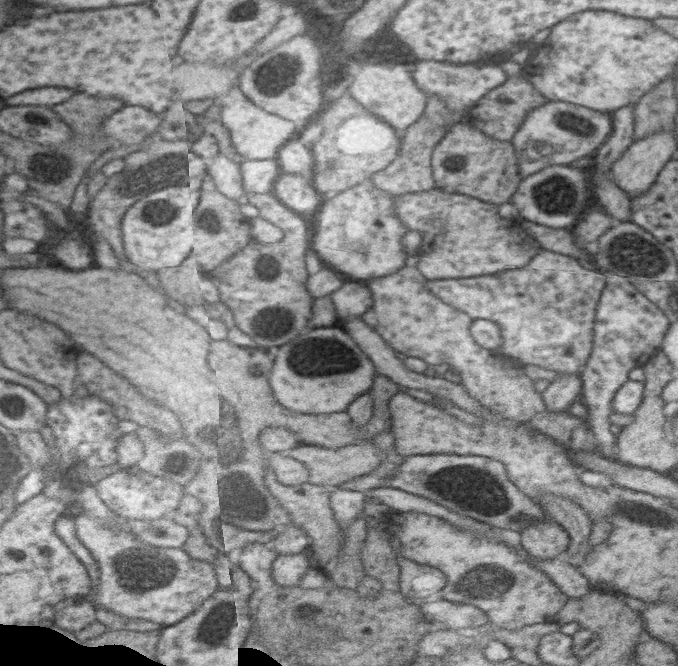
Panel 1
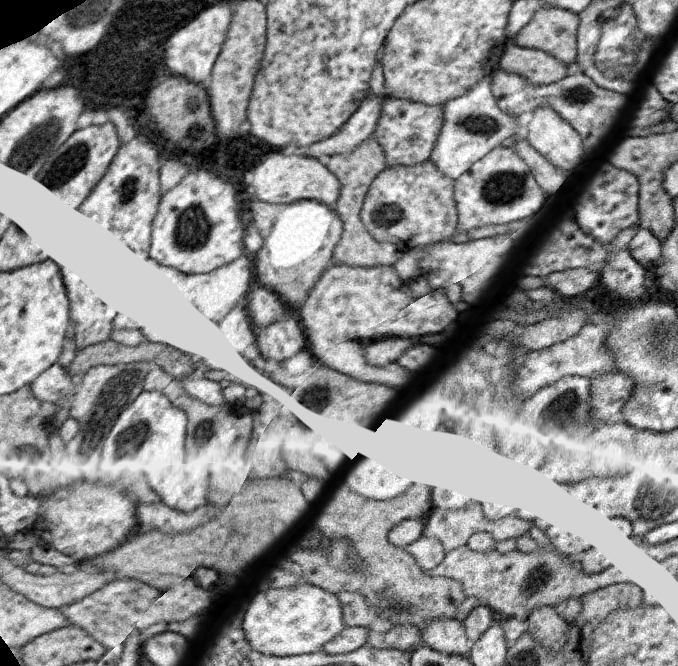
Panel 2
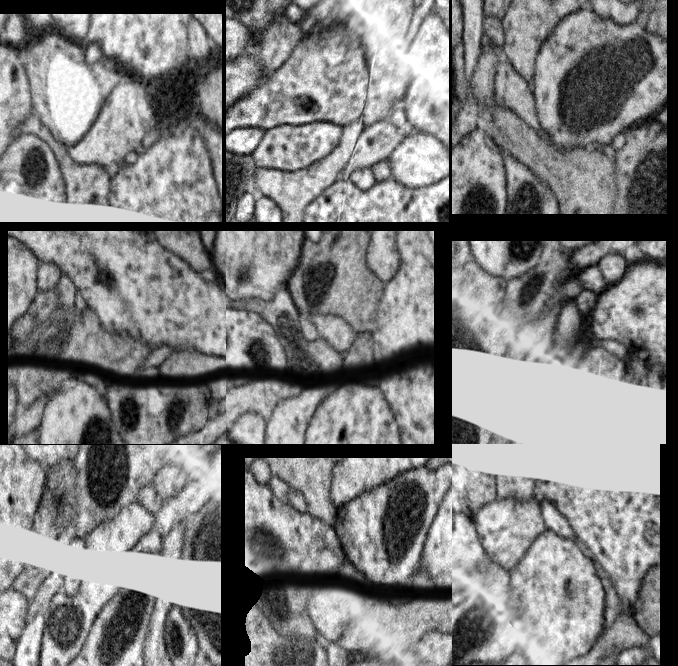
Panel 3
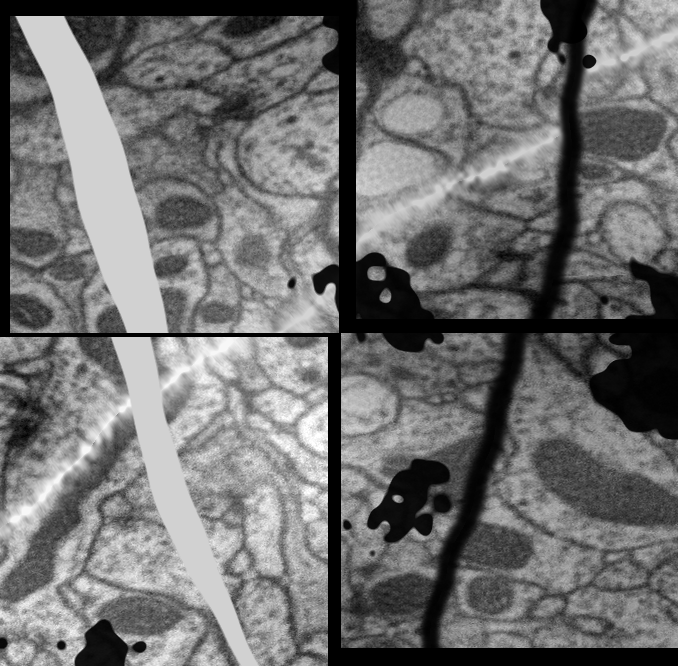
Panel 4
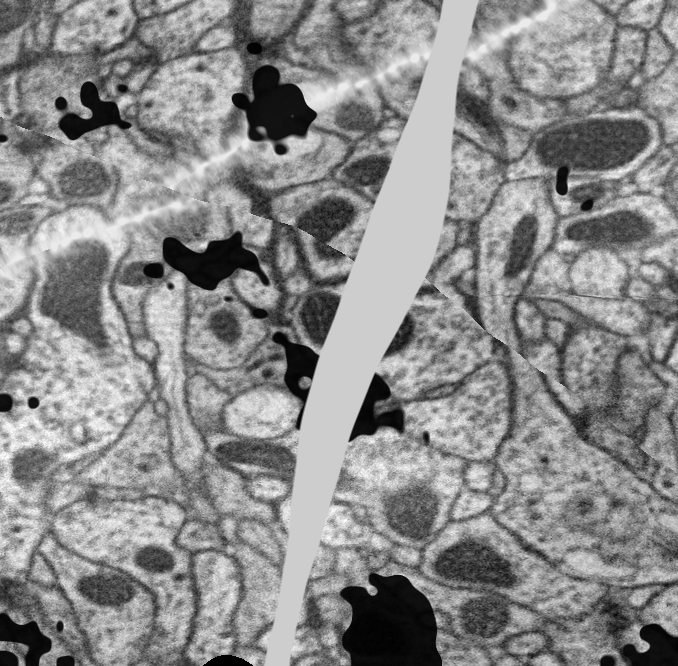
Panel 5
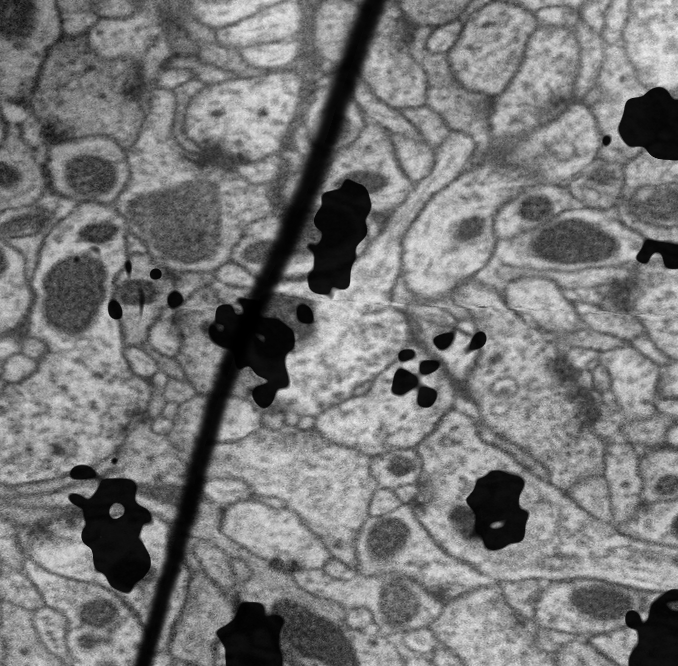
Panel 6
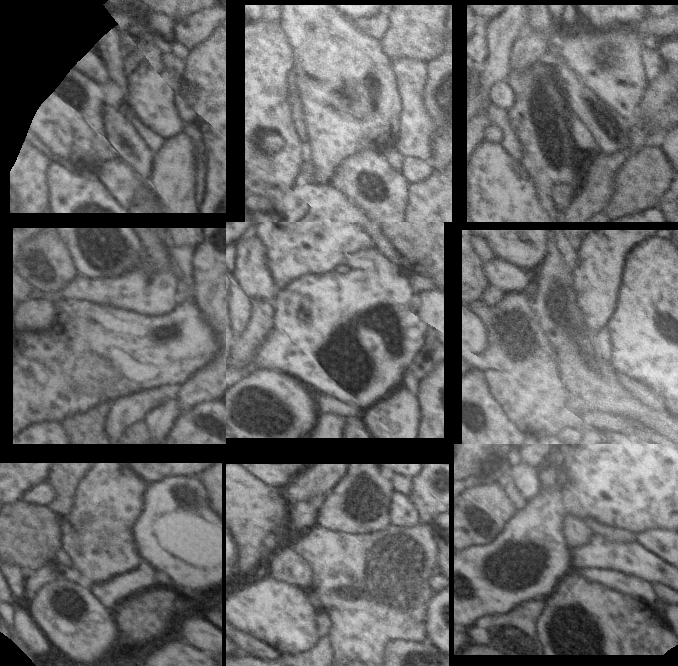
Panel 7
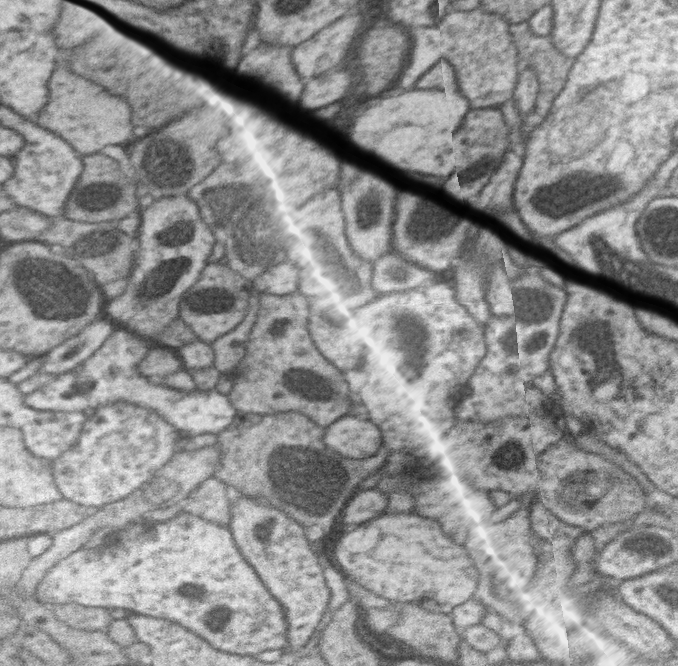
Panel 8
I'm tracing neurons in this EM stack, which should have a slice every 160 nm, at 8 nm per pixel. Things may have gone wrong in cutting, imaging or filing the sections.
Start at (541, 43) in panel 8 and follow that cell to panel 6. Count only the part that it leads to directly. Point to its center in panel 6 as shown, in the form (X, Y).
(463, 111)

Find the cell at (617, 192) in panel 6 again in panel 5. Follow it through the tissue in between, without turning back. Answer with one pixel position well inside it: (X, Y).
(655, 174)

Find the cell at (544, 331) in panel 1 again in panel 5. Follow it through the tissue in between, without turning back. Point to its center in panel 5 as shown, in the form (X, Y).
(531, 324)

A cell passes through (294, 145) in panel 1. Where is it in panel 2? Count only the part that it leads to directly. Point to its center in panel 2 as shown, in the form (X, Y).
(264, 306)

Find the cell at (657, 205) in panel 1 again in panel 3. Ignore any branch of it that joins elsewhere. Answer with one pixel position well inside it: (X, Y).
(485, 627)

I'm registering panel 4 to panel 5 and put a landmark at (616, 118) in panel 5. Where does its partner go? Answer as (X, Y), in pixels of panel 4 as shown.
(638, 102)

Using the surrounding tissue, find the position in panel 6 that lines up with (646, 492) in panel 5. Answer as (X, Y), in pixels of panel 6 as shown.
(552, 493)

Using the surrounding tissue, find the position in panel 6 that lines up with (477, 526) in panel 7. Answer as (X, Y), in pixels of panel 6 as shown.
(134, 285)

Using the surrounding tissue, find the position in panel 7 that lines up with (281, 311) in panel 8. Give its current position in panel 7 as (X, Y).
(427, 495)

